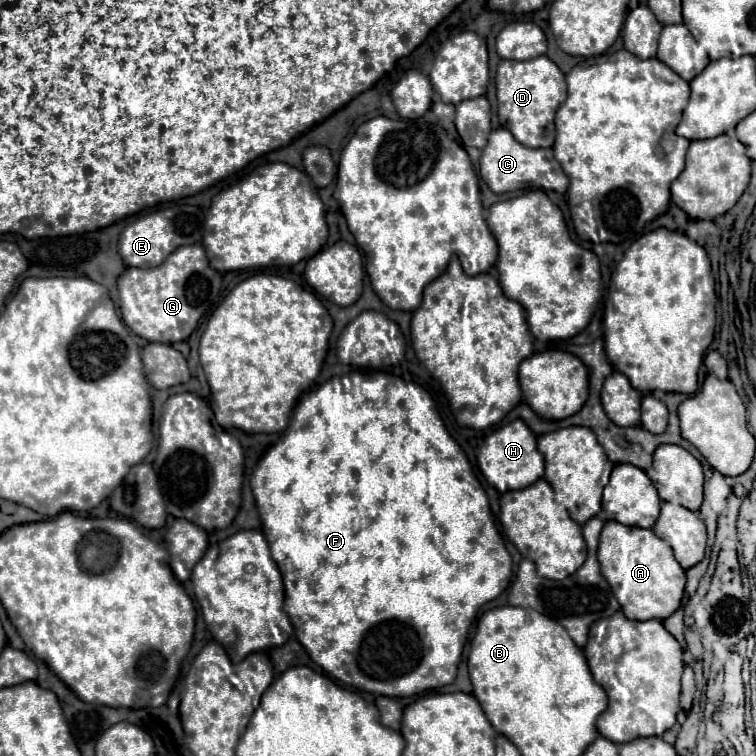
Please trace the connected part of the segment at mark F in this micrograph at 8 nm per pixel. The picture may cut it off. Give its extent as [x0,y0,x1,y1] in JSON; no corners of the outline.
[251,371,513,697]

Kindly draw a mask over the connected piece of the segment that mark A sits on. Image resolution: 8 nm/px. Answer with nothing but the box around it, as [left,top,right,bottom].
[597,521,685,621]

